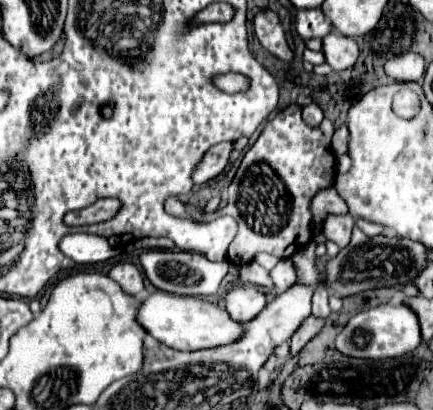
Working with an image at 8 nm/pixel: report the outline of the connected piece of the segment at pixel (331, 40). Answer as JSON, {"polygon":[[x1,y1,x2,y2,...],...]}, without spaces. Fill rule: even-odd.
{"polygon":[[329,32,323,38,323,54,325,54,325,62,335,70,347,70,357,62,359,56,359,48,357,42,353,38,341,36,337,32]]}

